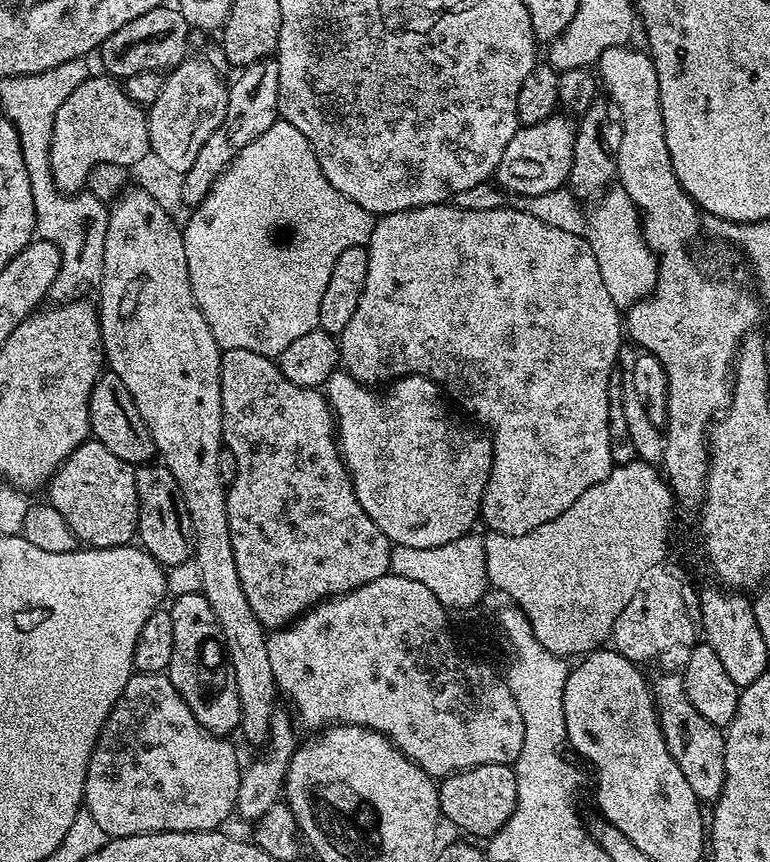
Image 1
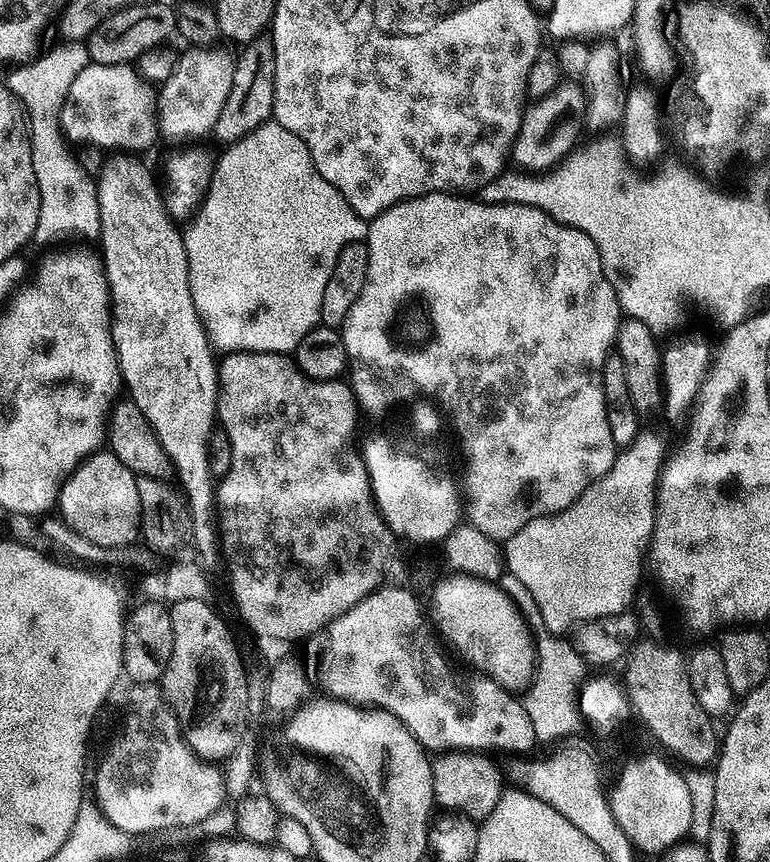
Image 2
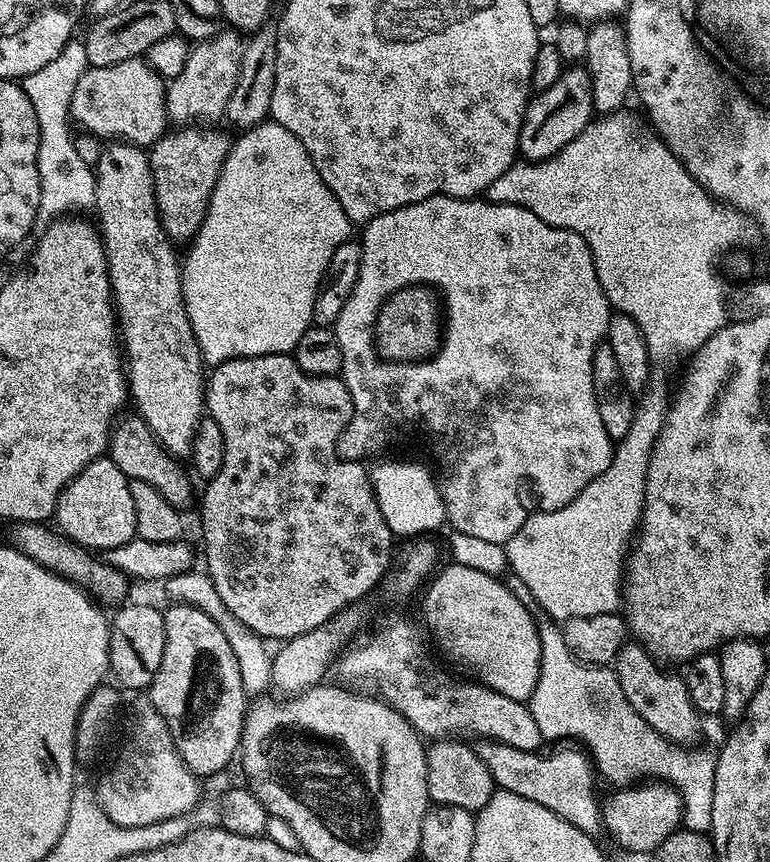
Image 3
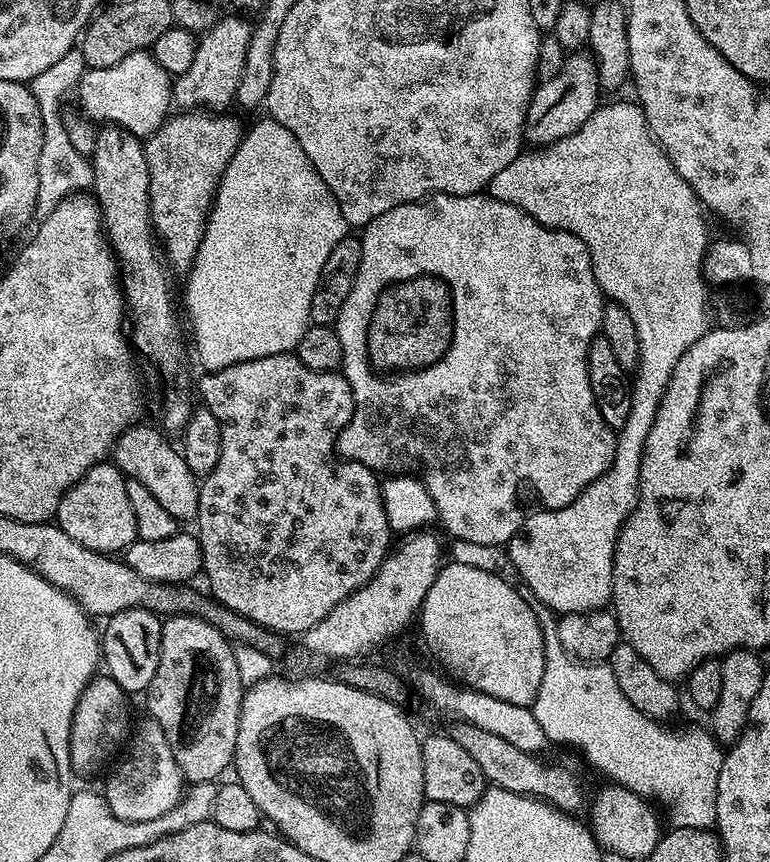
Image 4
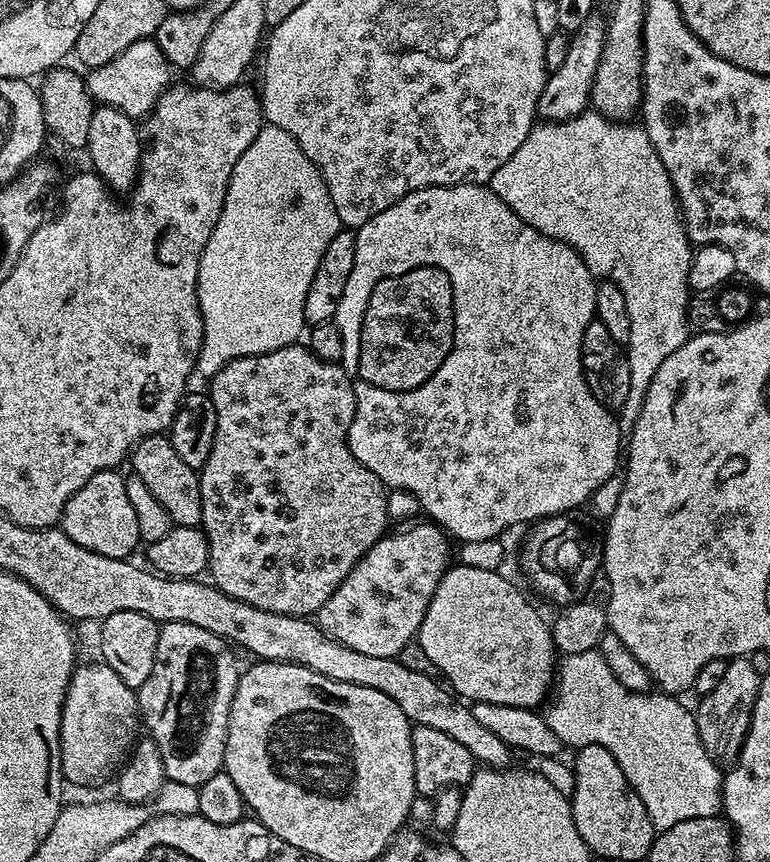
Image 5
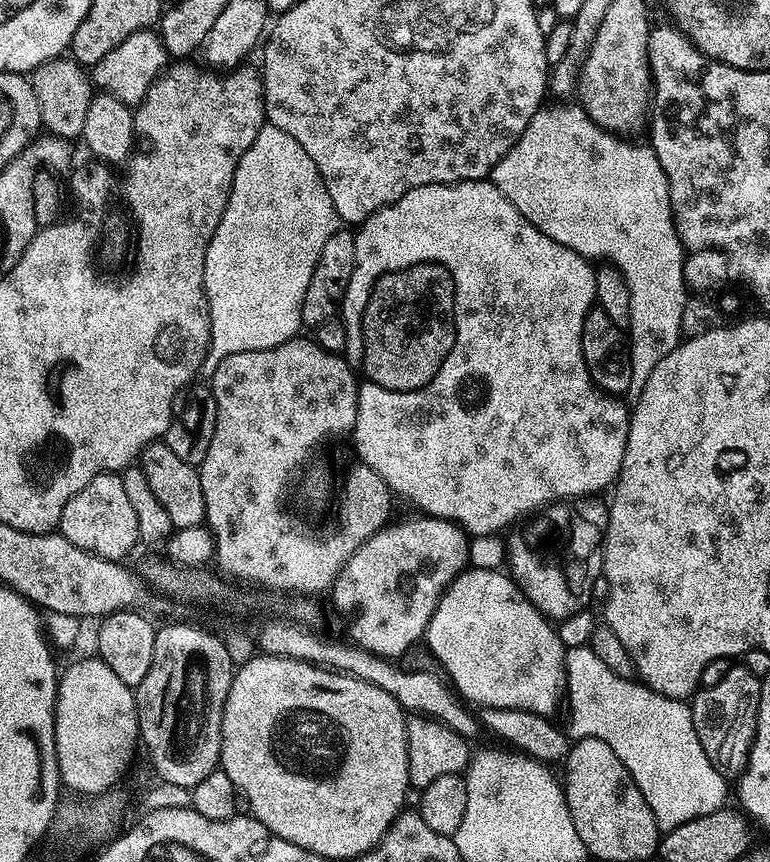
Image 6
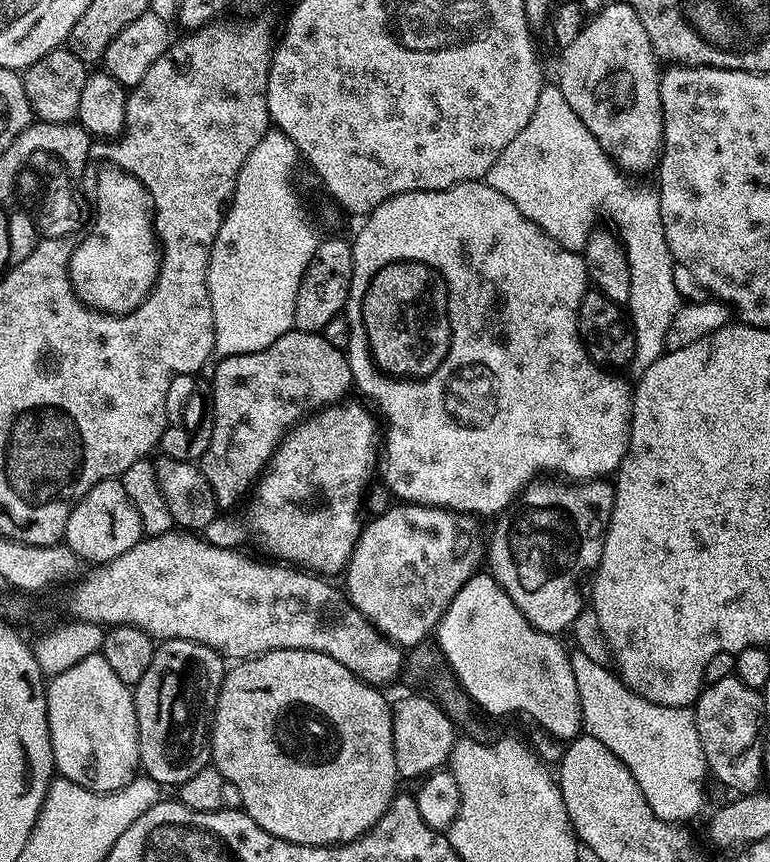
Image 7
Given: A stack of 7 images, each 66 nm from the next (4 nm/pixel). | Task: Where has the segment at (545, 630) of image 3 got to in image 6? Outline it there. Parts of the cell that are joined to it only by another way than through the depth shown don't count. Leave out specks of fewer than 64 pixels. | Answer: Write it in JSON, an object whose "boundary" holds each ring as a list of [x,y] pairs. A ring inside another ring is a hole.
{"boundary":[[[591,646],[569,648],[564,654],[566,670],[566,708],[568,704],[568,724],[566,728],[576,738],[598,738],[618,754],[618,762],[630,770],[630,778],[642,790],[642,798],[646,798],[646,806],[656,819],[656,826],[661,833],[671,832],[699,816],[705,816],[725,807],[728,796],[726,778],[714,770],[710,758],[706,758],[706,750],[702,750],[702,742],[698,742],[698,734],[694,730],[692,709],[683,700],[666,698],[658,694],[647,684],[636,678],[619,676],[610,670],[610,666],[602,663],[602,658],[594,654]]]}

